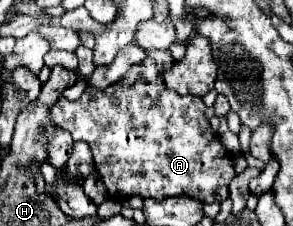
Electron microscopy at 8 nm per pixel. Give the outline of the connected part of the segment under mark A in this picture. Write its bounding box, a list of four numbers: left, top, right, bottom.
[50,52,234,202]

